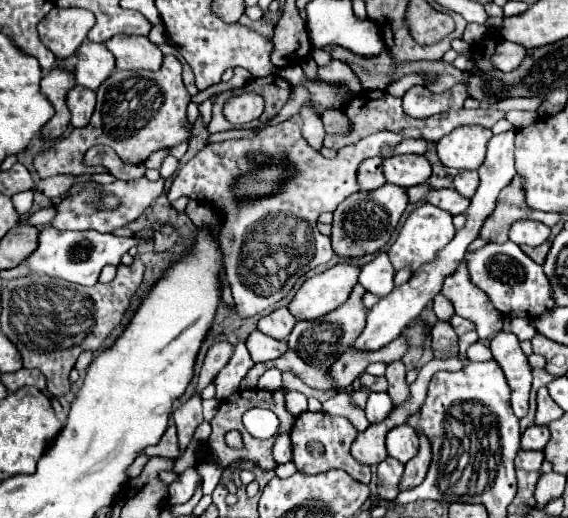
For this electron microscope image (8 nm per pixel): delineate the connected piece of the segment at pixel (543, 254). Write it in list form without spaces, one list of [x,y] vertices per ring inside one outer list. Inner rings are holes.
[[[547,240],[547,242],[543,242],[543,244],[541,244],[541,246],[537,246],[537,248],[531,248],[531,246],[521,246],[521,250],[523,250],[523,252],[531,258],[531,260],[535,260],[537,264],[543,264],[543,262],[545,262],[549,248],[551,248],[551,242],[549,242],[549,240]]]

